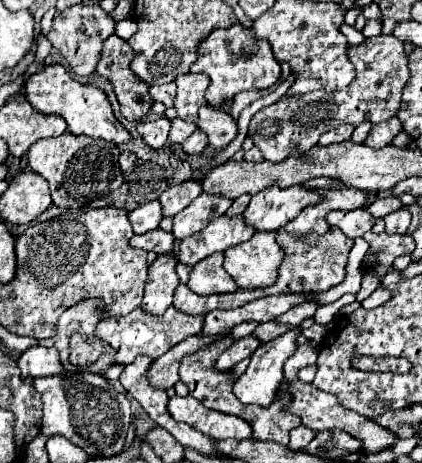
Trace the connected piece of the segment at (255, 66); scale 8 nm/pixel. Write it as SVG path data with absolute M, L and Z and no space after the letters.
M234 25L230 29L216 29L198 45L198 59L190 69L192 73L206 73L210 85L206 89L206 101L212 107L220 107L224 99L232 99L236 93L246 89L264 89L278 81L280 63L274 59L270 43L260 41L250 29Z

